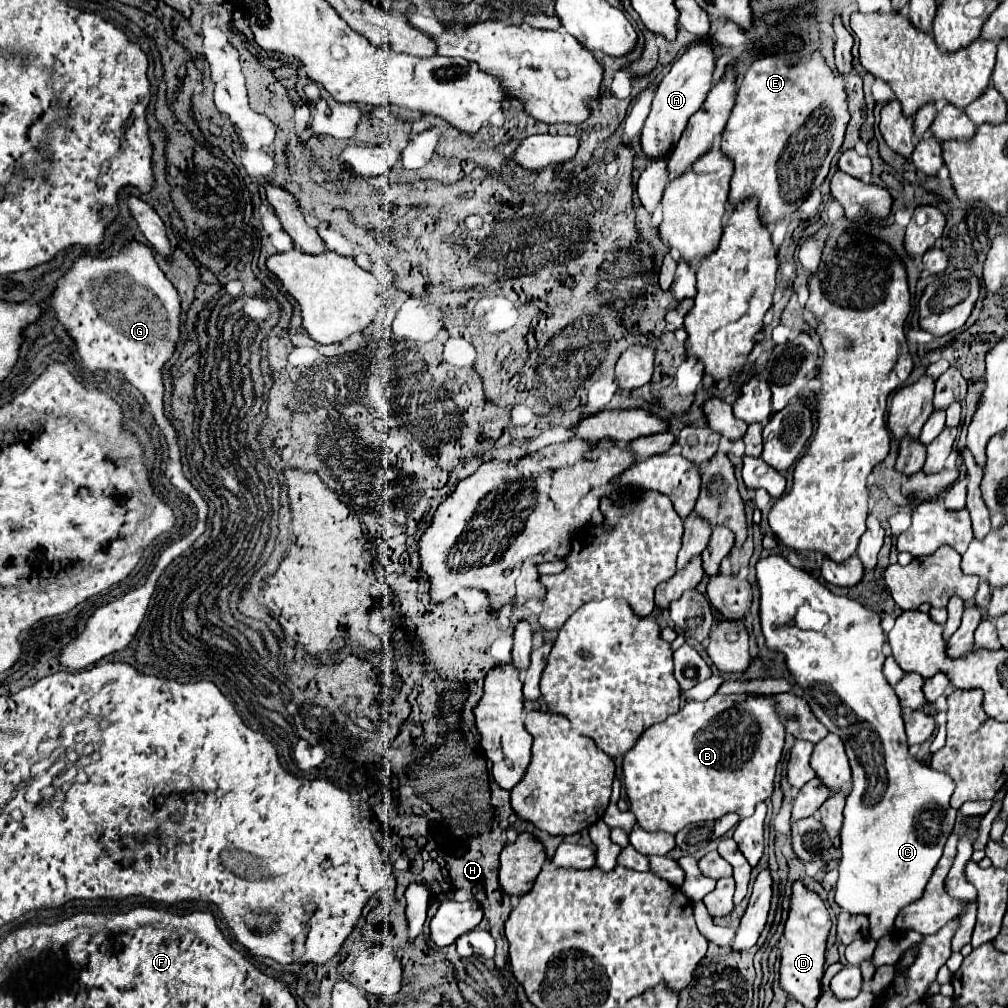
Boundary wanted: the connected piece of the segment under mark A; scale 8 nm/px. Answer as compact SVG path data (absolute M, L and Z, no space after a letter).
M694 41L690 45L690 49L680 59L674 61L672 69L664 75L664 79L660 81L660 85L656 89L650 115L646 117L646 123L642 129L640 147L648 159L660 159L660 157L670 155L670 151L674 149L674 143L678 143L682 131L686 129L688 119L702 107L702 103L710 91L714 67L716 67L716 63L714 63L712 49L704 41Z

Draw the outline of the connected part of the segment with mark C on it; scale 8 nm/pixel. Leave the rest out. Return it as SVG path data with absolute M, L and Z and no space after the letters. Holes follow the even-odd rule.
M768 555L756 563L756 583L760 589L760 627L766 647L784 655L786 669L794 683L802 687L804 699L808 701L814 717L844 741L854 787L846 797L844 807L844 825L840 831L842 859L834 899L848 913L868 915L870 937L876 941L892 931L894 917L904 905L922 897L932 869L942 855L942 847L956 823L956 809L950 809L948 805L954 783L948 775L932 771L928 765L922 765L908 755L900 703L882 675L882 663L886 657L882 653L884 631L880 627L880 617L864 609L854 599L832 595L808 571L792 567L780 555ZM798 605L802 606L794 619L788 611L796 611ZM778 617L788 617L788 621L778 623Z

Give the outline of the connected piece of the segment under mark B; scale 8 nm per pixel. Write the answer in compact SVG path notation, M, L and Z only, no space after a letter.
M712 695L706 701L688 701L678 713L674 713L672 717L668 717L666 721L648 727L644 731L642 737L636 739L636 745L624 753L622 757L622 785L626 789L626 797L628 797L628 805L630 811L636 815L636 821L640 823L640 827L644 831L666 831L670 835L676 835L680 829L684 829L690 823L696 821L708 821L708 819L720 819L722 815L734 811L740 817L748 817L754 813L756 803L768 799L772 795L774 789L774 775L776 775L776 763L780 761L782 755L782 747L784 747L784 723L778 717L774 703L772 701L764 701L758 697L746 697L746 695Z

